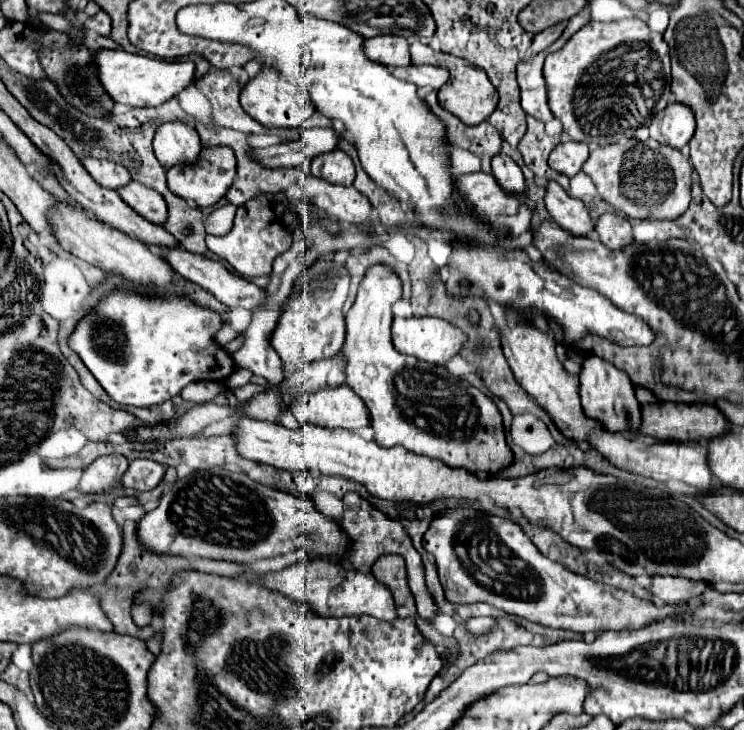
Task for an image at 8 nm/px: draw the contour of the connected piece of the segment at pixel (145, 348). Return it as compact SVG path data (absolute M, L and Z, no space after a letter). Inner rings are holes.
M112 292L106 300L102 300L96 310L82 318L70 336L70 348L82 358L100 386L110 394L112 400L124 406L152 406L170 400L180 394L180 390L196 380L214 380L222 382L234 370L232 358L226 350L218 350L220 346L214 342L214 334L220 330L222 318L218 312L210 308L202 308L192 304L186 298L142 298L132 292ZM214 368L214 378L206 378Z

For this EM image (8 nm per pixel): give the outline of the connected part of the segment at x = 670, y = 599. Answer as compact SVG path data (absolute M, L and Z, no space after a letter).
M652 576L650 594L666 604L678 604L686 602L692 596L698 596L708 586L700 580L688 580L688 578L676 578L676 576Z

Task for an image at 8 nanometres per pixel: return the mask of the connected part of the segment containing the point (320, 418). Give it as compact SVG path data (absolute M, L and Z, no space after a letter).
M348 386L304 394L294 402L292 412L300 424L322 428L360 430L370 426L370 412L366 404Z

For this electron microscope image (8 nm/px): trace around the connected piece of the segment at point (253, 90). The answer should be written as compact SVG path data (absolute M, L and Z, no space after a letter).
M260 70L240 92L242 108L260 124L268 128L300 128L314 112L314 104L308 94L304 94L294 84L272 74L270 70Z

